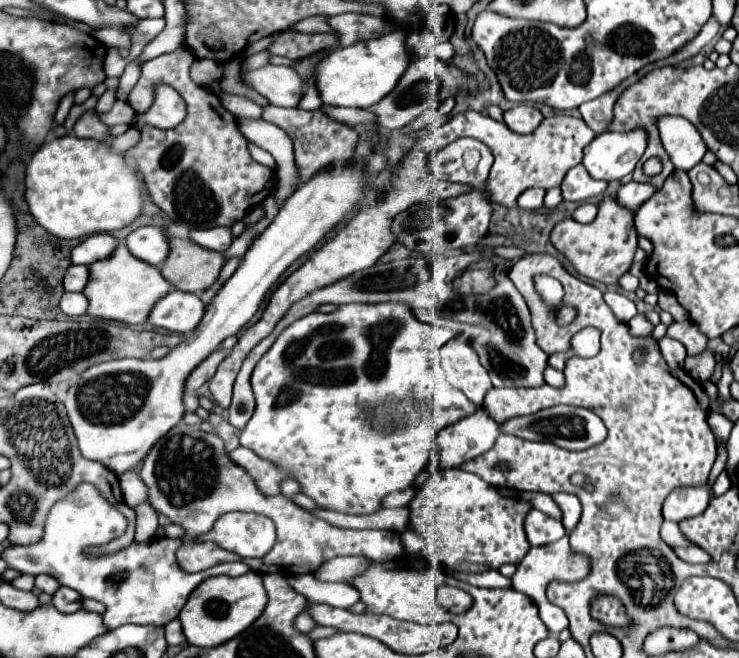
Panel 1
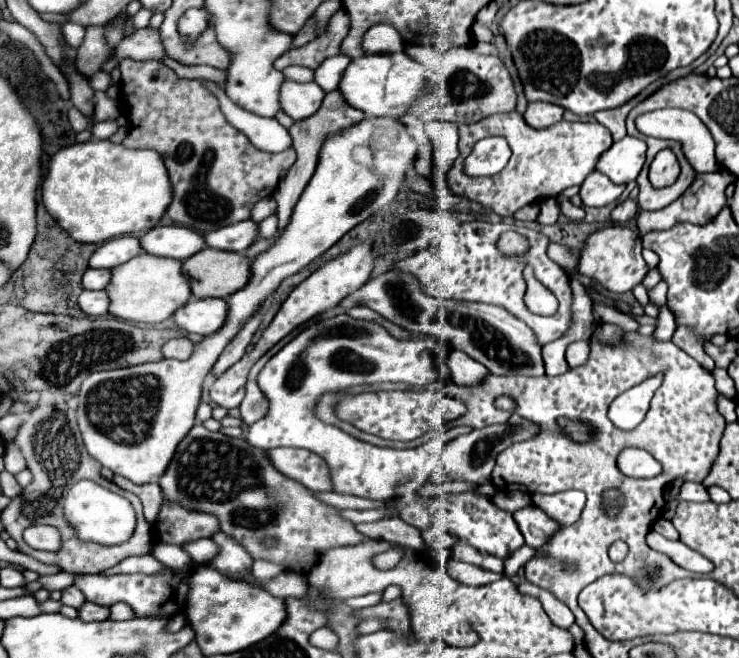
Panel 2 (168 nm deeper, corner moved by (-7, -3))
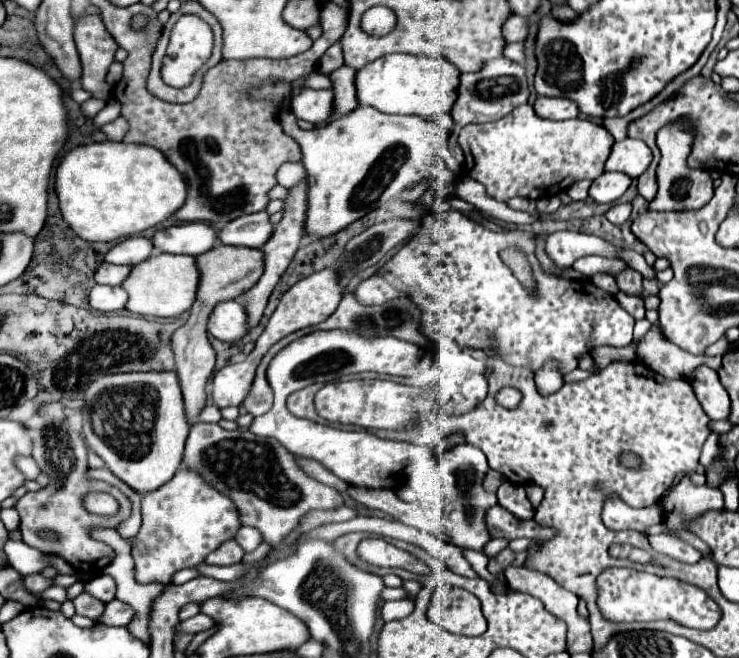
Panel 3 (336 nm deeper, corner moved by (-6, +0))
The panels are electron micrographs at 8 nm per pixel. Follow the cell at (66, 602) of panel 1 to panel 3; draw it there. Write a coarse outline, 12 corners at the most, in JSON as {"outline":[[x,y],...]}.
{"outline":[[112,600],[100,618],[108,626],[128,626],[132,606]]}

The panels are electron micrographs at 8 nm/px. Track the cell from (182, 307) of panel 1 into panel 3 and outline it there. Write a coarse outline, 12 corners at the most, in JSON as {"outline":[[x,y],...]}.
{"outline":[[236,300],[220,302],[208,332],[224,342],[248,334],[248,314]]}

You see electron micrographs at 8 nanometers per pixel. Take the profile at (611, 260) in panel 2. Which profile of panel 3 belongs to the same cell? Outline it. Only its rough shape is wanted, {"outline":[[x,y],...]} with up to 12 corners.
{"outline":[[628,268],[616,276],[624,294],[642,294],[642,276]]}

